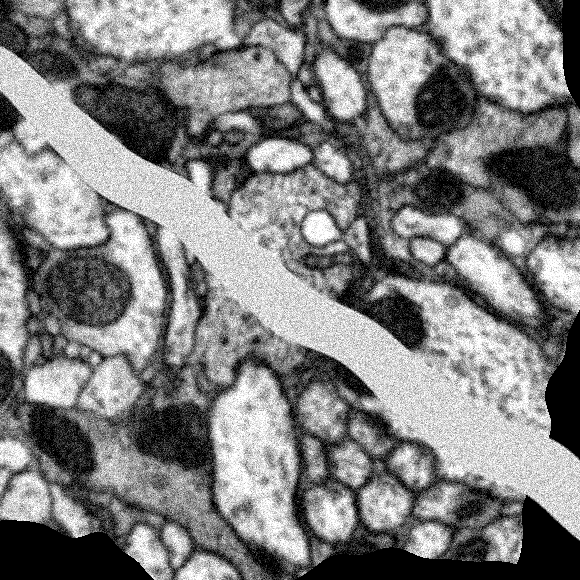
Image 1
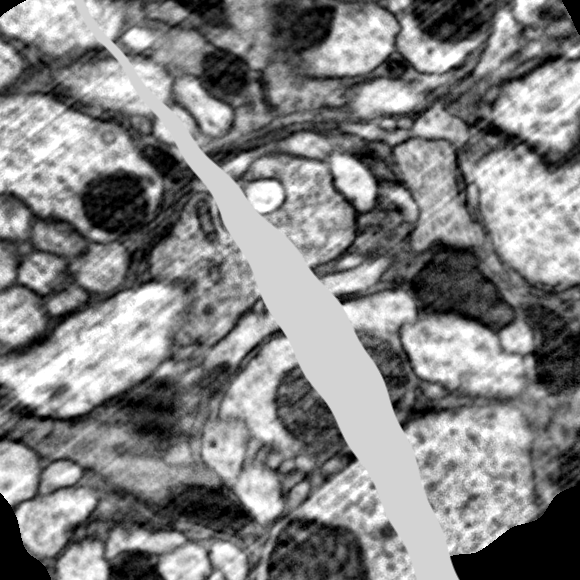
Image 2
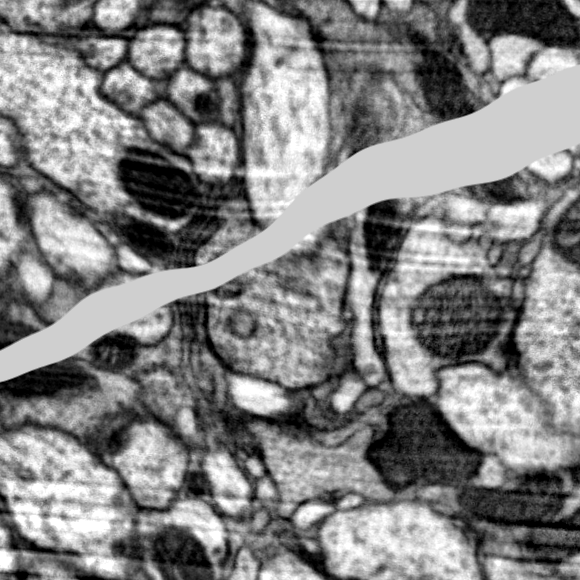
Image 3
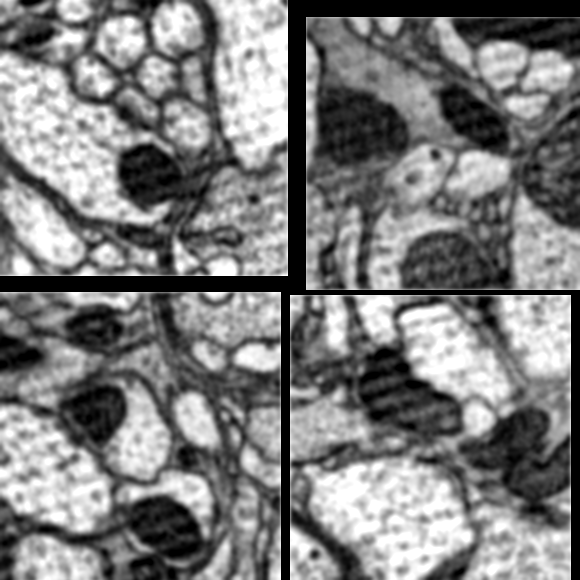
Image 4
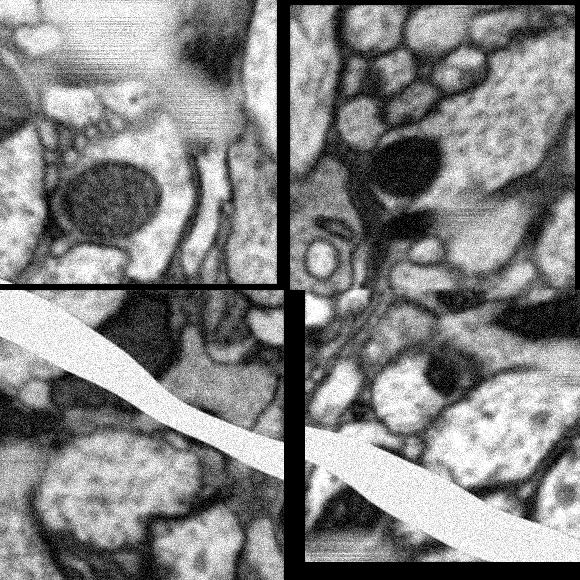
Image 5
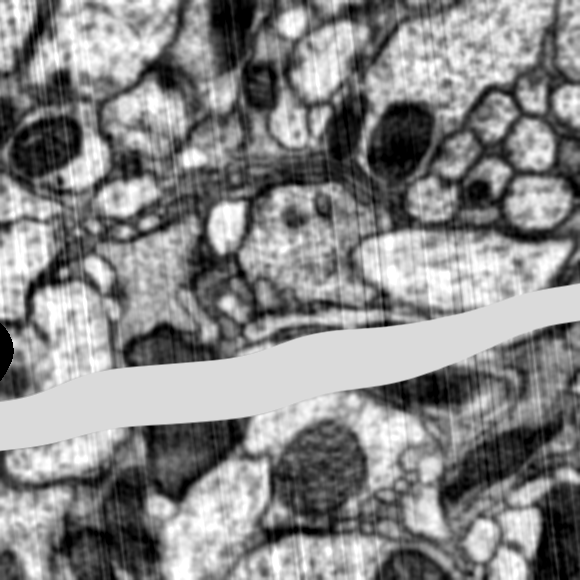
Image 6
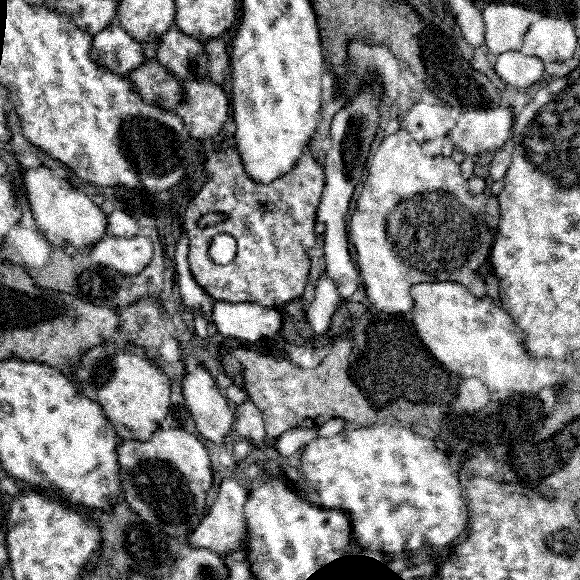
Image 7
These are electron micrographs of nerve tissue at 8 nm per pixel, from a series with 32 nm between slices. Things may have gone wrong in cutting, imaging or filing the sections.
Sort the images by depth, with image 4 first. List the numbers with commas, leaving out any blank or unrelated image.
4, 1, 2, 5, 7, 3, 6

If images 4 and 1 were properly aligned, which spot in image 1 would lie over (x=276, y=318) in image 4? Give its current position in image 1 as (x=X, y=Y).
(x=260, y=195)

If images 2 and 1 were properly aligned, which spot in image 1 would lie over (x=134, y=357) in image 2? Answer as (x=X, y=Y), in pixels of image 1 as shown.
(x=229, y=426)

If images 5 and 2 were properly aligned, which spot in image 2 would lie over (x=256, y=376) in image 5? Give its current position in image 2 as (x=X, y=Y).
(x=404, y=166)

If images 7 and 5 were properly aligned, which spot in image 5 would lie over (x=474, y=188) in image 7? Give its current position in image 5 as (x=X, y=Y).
(x=70, y=157)

